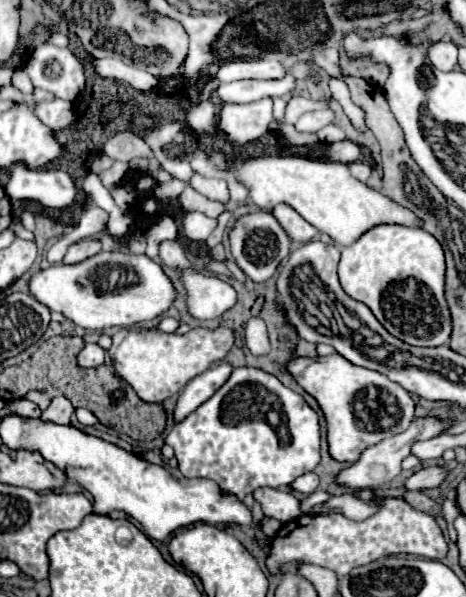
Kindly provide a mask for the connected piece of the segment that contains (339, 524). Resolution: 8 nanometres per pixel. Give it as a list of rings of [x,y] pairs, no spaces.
[[[384,498],[380,512],[364,522],[352,522],[342,514],[302,514],[300,518],[290,520],[278,530],[276,538],[272,540],[266,566],[278,574],[282,564],[296,560],[334,570],[338,576],[346,576],[352,568],[370,564],[372,560],[378,560],[386,554],[412,554],[442,560],[446,556],[446,550],[448,544],[430,514],[414,510],[400,498]]]

